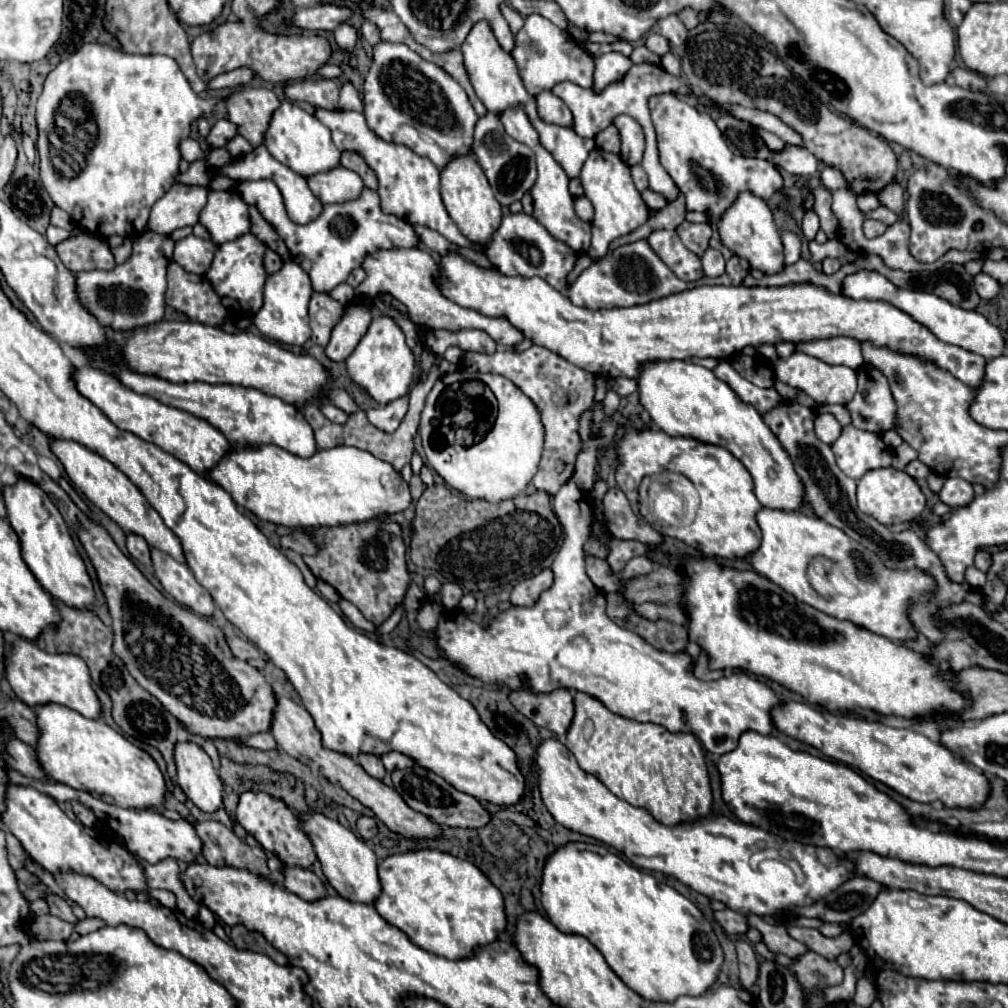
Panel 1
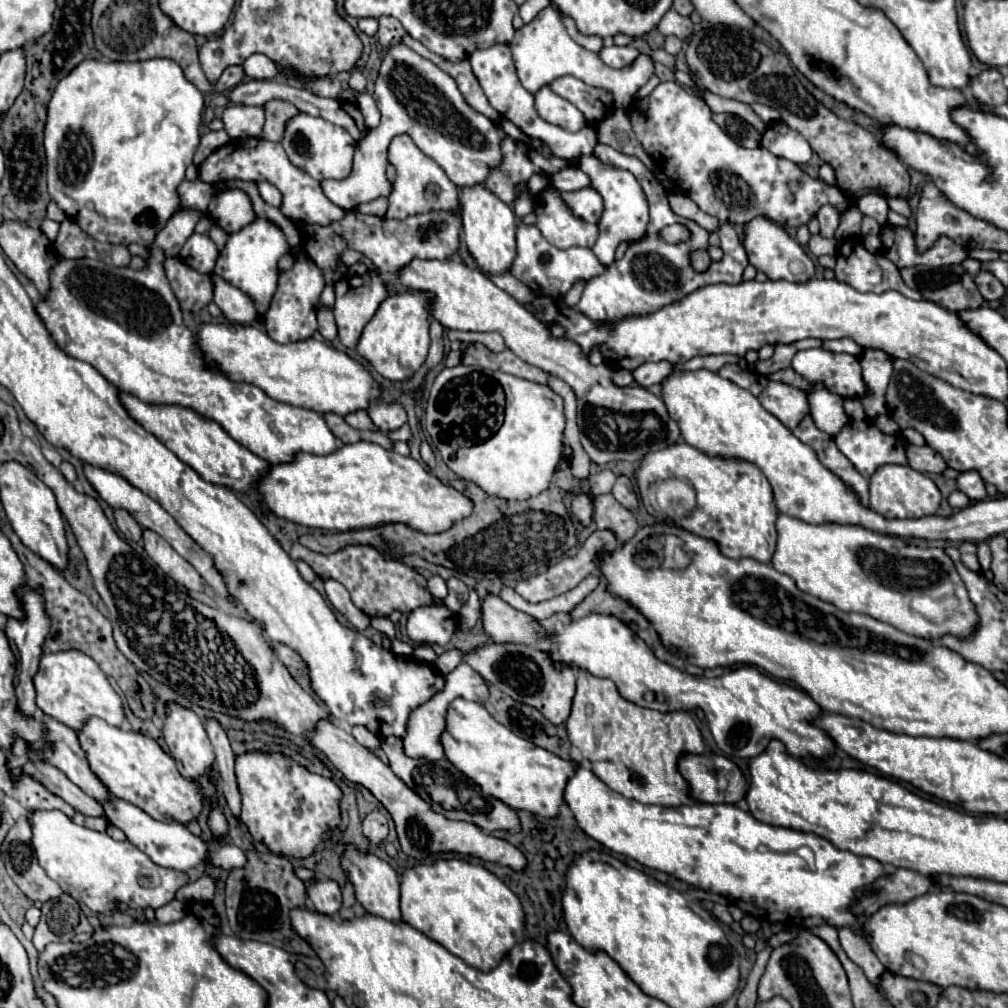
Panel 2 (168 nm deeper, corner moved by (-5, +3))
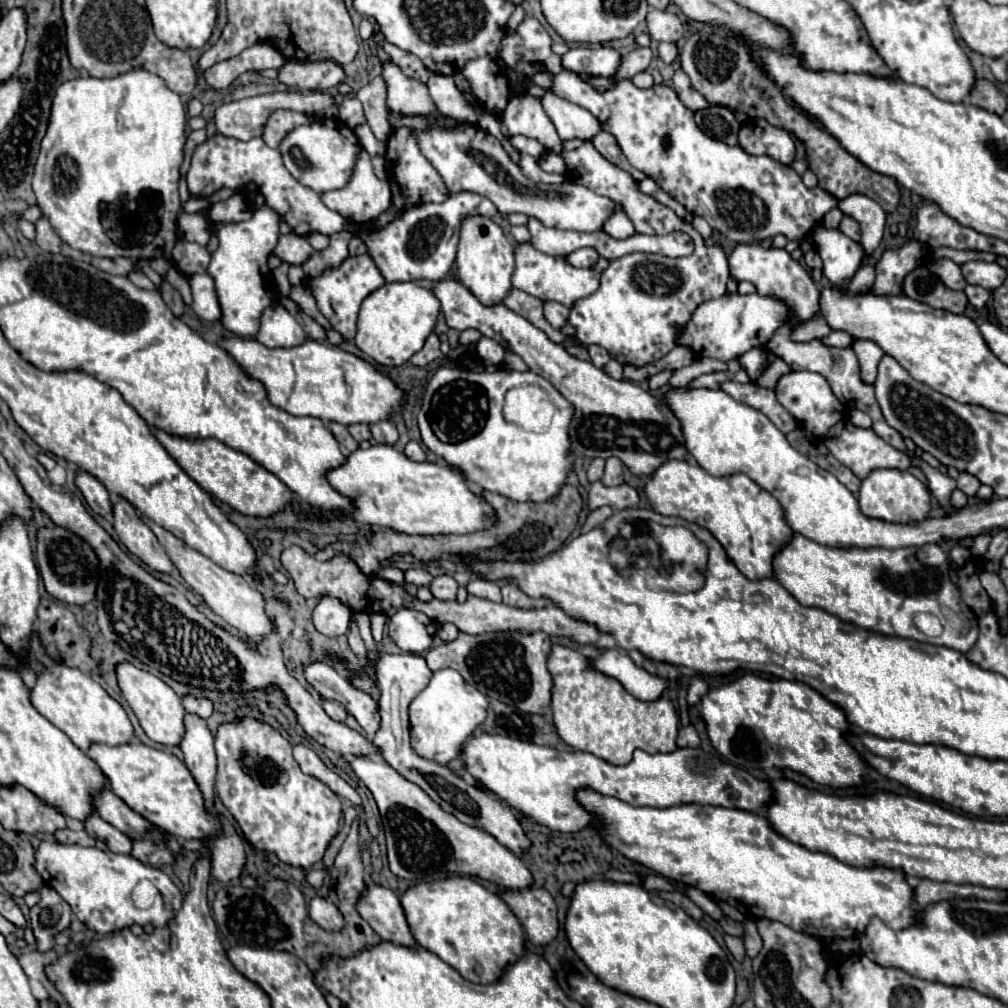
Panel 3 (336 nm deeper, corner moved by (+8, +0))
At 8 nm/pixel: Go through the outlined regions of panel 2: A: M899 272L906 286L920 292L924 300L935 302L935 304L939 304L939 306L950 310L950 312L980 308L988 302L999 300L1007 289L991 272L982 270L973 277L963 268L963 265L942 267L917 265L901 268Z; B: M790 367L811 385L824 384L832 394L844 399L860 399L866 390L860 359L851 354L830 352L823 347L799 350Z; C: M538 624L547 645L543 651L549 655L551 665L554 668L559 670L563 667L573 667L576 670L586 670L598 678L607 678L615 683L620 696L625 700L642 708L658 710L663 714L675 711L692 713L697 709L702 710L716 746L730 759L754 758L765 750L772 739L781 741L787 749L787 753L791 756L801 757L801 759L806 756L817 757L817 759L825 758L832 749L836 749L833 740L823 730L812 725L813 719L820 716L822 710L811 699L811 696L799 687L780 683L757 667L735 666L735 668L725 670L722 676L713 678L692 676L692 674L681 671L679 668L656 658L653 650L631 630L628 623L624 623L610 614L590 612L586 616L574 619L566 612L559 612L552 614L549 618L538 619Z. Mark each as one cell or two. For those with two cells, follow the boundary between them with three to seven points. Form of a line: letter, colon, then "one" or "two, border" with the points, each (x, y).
A: two, border (974, 277), (974, 283), (985, 303)
B: one
C: one

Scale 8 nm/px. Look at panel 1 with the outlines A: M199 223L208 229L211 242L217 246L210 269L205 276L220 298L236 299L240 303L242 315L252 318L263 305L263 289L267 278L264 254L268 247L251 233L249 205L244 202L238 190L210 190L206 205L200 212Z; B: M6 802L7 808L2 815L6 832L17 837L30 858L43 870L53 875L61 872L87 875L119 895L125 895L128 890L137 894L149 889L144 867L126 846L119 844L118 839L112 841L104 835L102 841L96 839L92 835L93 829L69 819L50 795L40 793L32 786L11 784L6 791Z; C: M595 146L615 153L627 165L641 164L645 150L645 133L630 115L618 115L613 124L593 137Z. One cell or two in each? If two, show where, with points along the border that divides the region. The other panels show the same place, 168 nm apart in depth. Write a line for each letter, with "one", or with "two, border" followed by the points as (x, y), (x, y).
A: two, border (250, 232), (246, 232), (232, 240), (226, 240), (217, 246)
B: one
C: two, border (613, 123), (620, 137), (619, 154)

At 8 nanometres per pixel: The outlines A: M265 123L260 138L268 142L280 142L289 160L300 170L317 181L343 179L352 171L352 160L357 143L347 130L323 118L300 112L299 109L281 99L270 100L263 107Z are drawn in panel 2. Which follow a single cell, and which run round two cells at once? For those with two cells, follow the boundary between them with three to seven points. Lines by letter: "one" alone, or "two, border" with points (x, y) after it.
A: two, border (299, 113), (296, 113), (284, 125), (280, 141)

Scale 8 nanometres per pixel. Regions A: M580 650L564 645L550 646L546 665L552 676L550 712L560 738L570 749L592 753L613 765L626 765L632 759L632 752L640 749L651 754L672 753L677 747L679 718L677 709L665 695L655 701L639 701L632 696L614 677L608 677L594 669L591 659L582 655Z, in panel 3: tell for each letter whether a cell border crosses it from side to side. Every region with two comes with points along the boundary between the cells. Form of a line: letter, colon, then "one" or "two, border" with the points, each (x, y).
A: one

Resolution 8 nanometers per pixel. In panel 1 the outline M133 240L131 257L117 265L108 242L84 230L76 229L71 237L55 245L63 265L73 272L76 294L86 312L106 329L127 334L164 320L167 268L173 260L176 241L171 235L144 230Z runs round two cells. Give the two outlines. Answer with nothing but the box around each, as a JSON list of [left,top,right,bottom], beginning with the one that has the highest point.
[[55,229,117,273],[73,230,176,334]]

